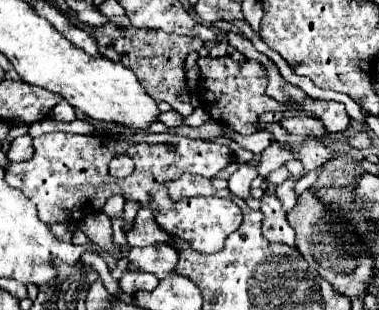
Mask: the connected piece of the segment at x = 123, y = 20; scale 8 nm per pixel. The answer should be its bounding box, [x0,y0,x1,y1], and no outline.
[91,16,203,116]

